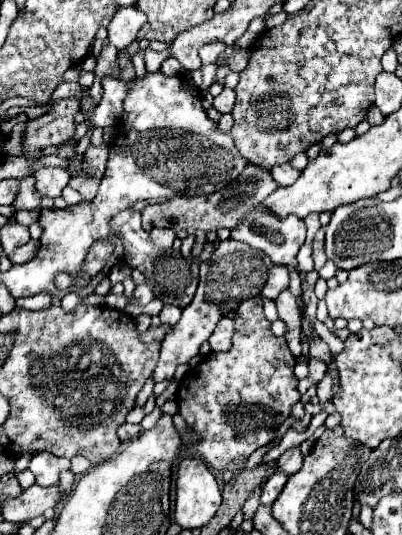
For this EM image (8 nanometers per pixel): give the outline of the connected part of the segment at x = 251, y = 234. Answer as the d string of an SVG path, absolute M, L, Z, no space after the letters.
M260 204L252 208L234 230L238 231L230 232L232 239L246 242L252 248L266 252L274 264L296 264L298 248L304 244L304 238L306 238L306 226L300 218L296 218L294 214L290 214L288 218L276 218L272 210L260 210Z

